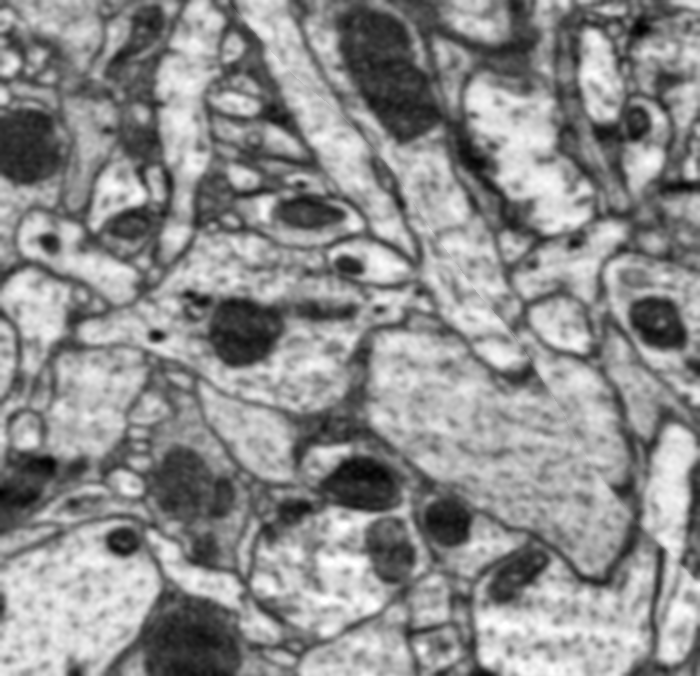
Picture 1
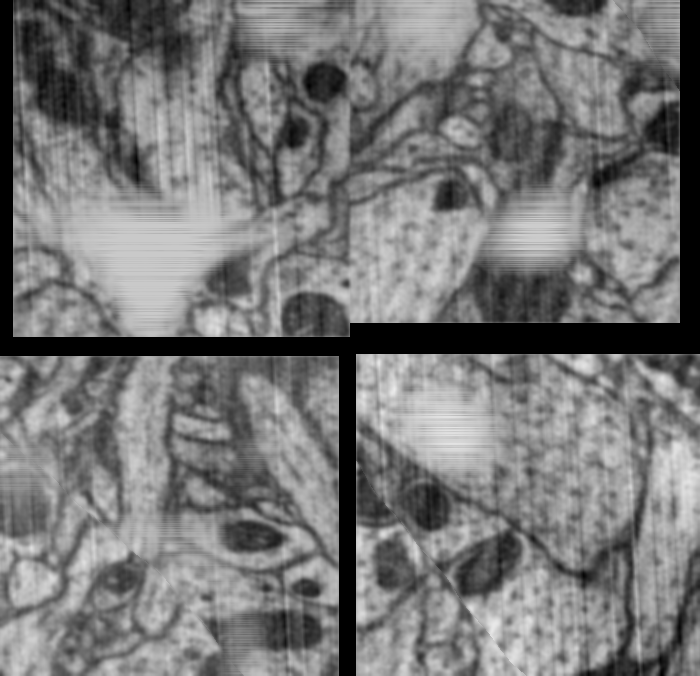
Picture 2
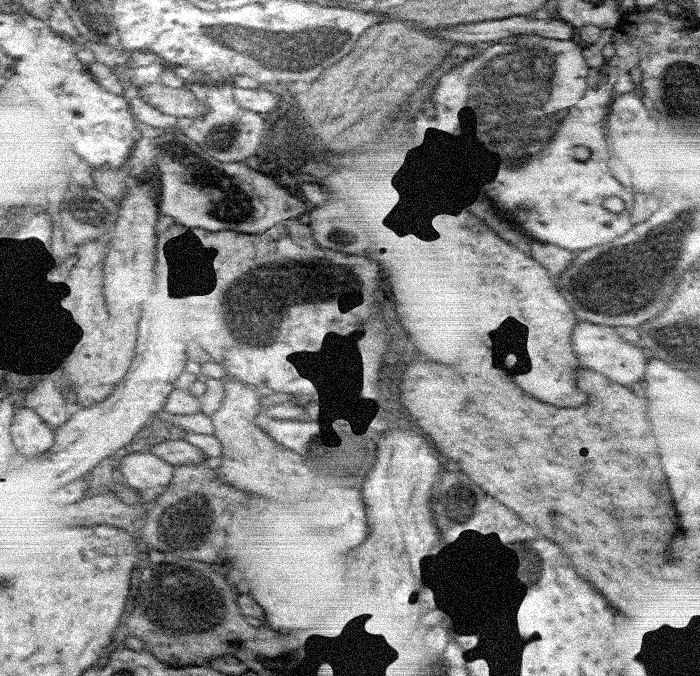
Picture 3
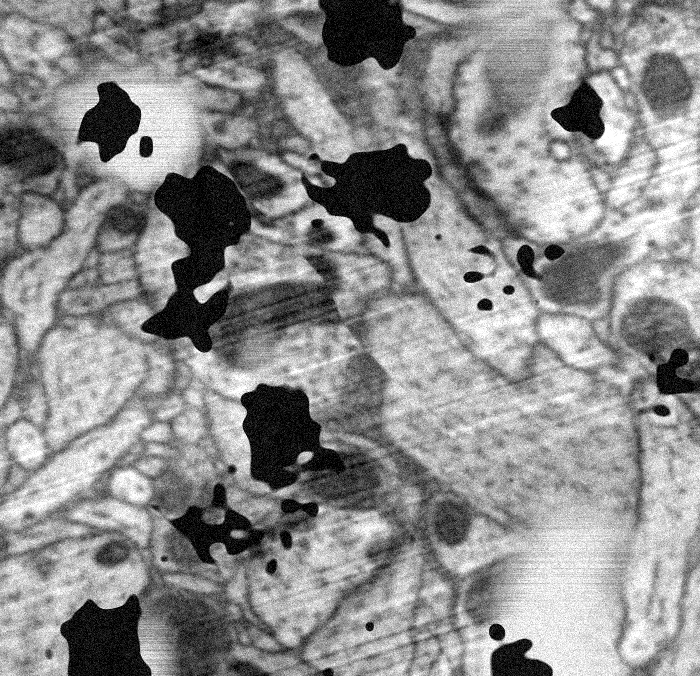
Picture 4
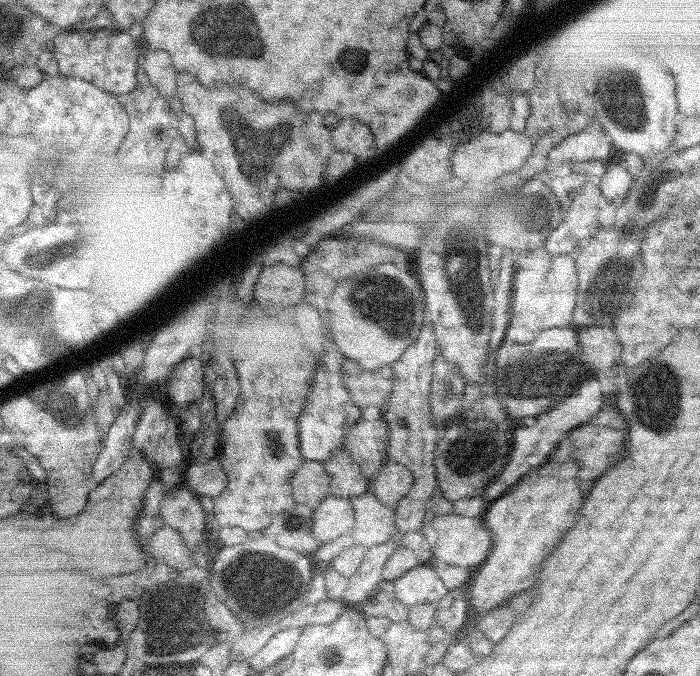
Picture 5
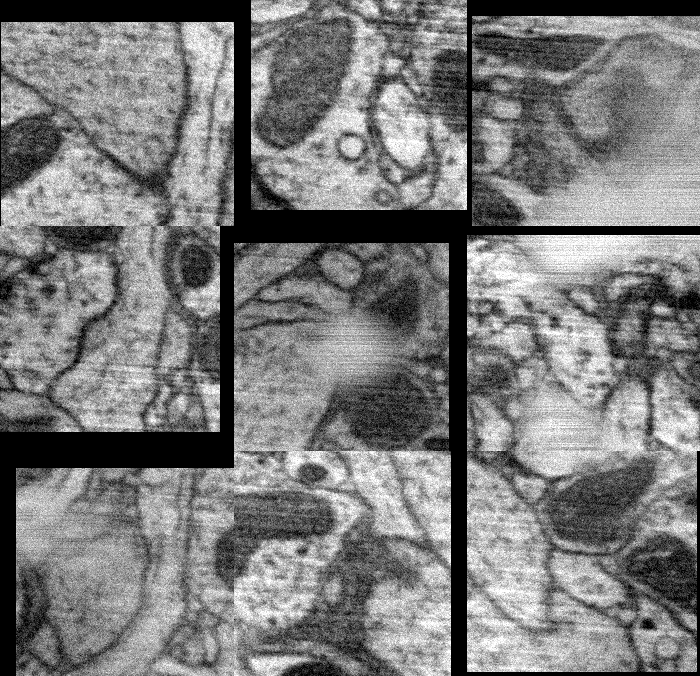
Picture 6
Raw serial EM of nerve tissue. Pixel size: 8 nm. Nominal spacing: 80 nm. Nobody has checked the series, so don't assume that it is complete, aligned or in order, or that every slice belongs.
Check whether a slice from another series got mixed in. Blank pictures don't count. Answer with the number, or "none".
5

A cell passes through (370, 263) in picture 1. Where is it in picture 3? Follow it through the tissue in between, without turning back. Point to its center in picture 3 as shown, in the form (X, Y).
(333, 225)

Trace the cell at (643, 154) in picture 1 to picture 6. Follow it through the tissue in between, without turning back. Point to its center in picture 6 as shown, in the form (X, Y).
(416, 188)

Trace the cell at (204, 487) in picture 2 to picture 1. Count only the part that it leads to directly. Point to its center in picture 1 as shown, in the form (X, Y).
(244, 180)

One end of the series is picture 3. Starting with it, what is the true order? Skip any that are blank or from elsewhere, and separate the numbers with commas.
3, 6, 4, 2, 1

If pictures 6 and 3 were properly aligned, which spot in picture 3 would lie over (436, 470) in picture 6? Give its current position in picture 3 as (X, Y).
(468, 237)

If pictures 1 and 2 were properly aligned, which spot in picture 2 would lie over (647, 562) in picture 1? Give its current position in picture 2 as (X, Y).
(625, 546)

